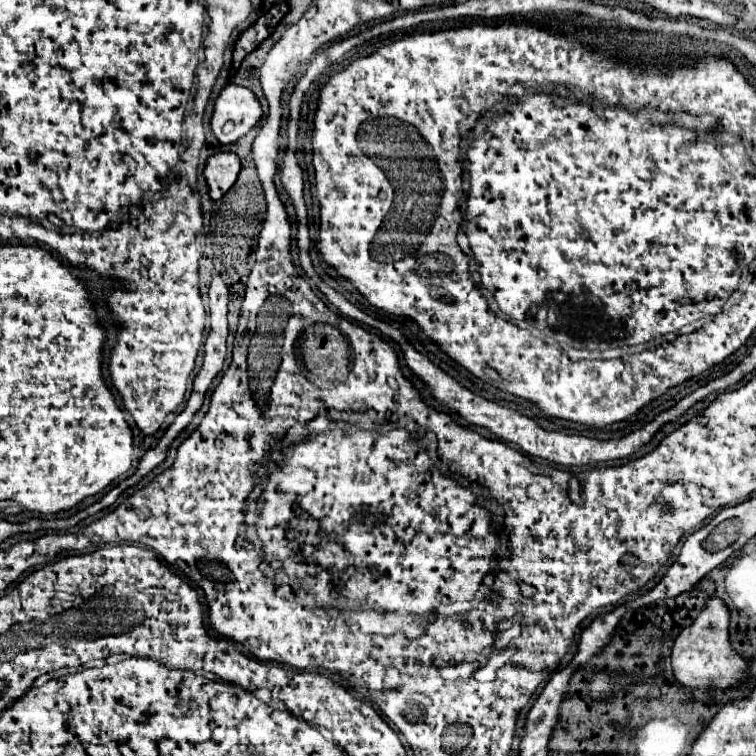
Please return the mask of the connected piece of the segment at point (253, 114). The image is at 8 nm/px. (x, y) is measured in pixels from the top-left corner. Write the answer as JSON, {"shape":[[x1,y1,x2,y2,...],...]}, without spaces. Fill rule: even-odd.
{"shape":[[228,84,212,112,212,132,222,144,232,144,246,136,262,118,262,104,258,96,244,86]]}

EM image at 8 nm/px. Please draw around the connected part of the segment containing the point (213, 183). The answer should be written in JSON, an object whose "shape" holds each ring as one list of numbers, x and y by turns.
{"shape":[[234,152,212,154,204,170,204,178,210,188,210,198,212,200,222,198,236,182,238,172,240,172,240,158]]}

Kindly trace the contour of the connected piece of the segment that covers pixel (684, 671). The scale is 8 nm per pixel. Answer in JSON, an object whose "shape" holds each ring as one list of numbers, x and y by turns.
{"shape":[[711,597,706,603,706,610,694,620,694,624,688,626,684,634,678,634,676,646,672,648,672,668,684,686,700,690,726,690,748,676,746,660,738,656,728,642,728,618,726,604,717,597]]}

